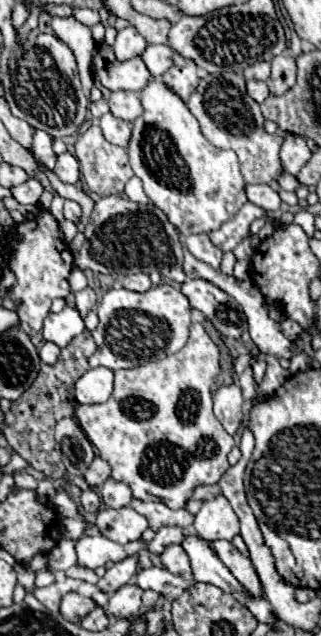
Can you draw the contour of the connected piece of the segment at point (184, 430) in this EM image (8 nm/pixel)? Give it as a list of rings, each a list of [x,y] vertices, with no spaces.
[[[194,323],[190,327],[190,339],[188,339],[188,343],[178,353],[174,353],[174,355],[170,355],[170,357],[166,357],[162,361],[150,361],[150,363],[140,365],[140,367],[116,371],[114,373],[114,393],[112,393],[112,397],[106,403],[102,403],[102,405],[78,405],[76,407],[76,419],[78,419],[80,427],[82,427],[82,431],[86,433],[88,441],[98,449],[98,453],[102,455],[102,459],[106,459],[110,463],[112,477],[118,479],[118,481],[122,481],[122,483],[126,483],[132,489],[132,495],[136,499],[150,501],[150,499],[156,497],[156,499],[164,501],[170,509],[182,509],[186,505],[186,499],[192,495],[192,491],[194,491],[196,485],[214,485],[222,477],[222,473],[228,471],[230,463],[228,463],[226,455],[234,447],[234,439],[232,439],[232,435],[226,433],[226,429],[222,427],[222,423],[212,413],[212,385],[214,385],[214,379],[216,379],[216,375],[220,371],[218,357],[220,355],[218,355],[218,347],[214,345],[214,341],[208,337],[208,333],[204,331],[204,327],[200,323]]]

